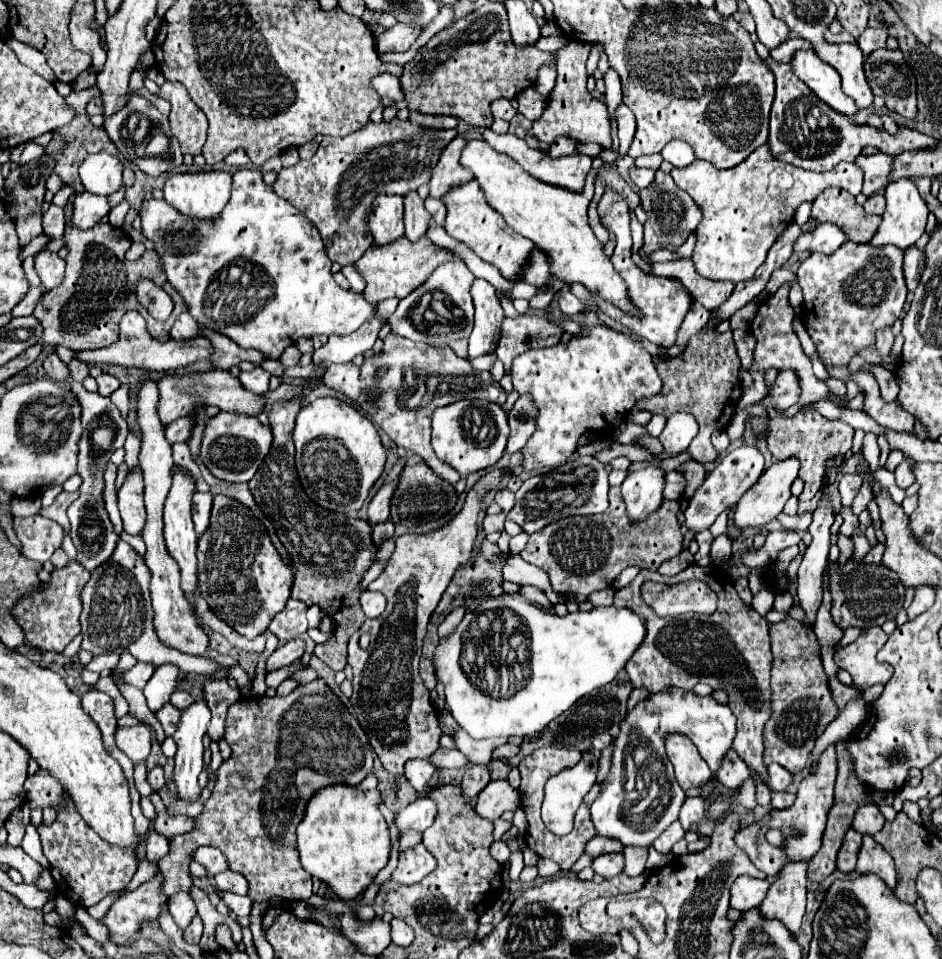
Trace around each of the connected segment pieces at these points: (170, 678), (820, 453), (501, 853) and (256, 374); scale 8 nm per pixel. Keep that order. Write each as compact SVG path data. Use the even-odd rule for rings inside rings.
M162 664L156 668L154 676L150 678L150 682L146 684L144 688L144 696L148 700L148 708L152 712L156 712L156 708L162 708L170 696L178 690L176 684L178 684L178 668L174 664Z
M778 412L776 418L770 420L770 434L766 438L768 450L778 458L788 458L796 456L800 458L800 478L804 480L804 492L800 494L800 500L812 500L814 494L822 488L822 476L824 476L824 460L828 456L844 454L852 448L852 436L854 428L838 422L838 420L828 420L820 416L818 412L806 412L806 414L796 414L792 418L786 418Z
M494 842L494 844L490 846L490 854L492 854L492 858L496 858L500 864L504 864L504 862L508 860L508 856L510 856L510 850L508 850L508 846L506 846L504 842Z
M256 366L252 372L240 374L240 384L254 394L264 394L268 390L268 380L270 380L270 372L266 372L260 366Z

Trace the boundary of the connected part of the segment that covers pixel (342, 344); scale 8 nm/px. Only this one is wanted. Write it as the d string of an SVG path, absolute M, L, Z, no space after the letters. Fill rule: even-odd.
M376 316L376 320L370 320L368 324L362 324L352 334L330 336L328 342L322 348L314 350L312 364L314 366L320 366L320 364L332 366L332 364L350 362L354 356L364 354L366 350L370 350L374 346L374 342L378 340L380 328L382 328L382 322Z

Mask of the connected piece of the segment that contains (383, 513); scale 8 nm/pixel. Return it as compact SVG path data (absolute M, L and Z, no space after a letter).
M382 486L372 502L368 504L368 524L376 526L380 522L386 522L390 518L390 498L392 498L394 486Z

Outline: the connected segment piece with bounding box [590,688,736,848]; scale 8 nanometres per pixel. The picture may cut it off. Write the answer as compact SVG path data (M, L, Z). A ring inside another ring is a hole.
M672 688L668 692L658 692L652 694L648 700L640 702L636 708L632 708L628 712L628 716L622 720L620 724L620 736L616 738L616 750L612 756L612 768L606 776L606 780L602 782L602 790L598 794L598 798L592 802L592 822L596 828L598 836L604 838L612 838L622 842L622 846L640 846L640 848L650 848L654 844L654 840L672 824L678 820L678 812L680 806L684 802L684 794L674 778L674 770L672 764L668 762L668 758L664 756L664 744L662 744L662 736L666 732L682 732L686 736L690 736L692 742L698 742L698 750L700 755L707 762L713 773L720 766L720 760L724 758L724 752L728 752L728 748L732 746L732 738L736 734L736 716L732 714L732 710L724 704L718 704L716 700L712 700L712 696L706 698L698 698L694 692L690 690L682 690L682 688ZM632 760L636 764L636 794L632 794L632 800L626 792L626 762Z

